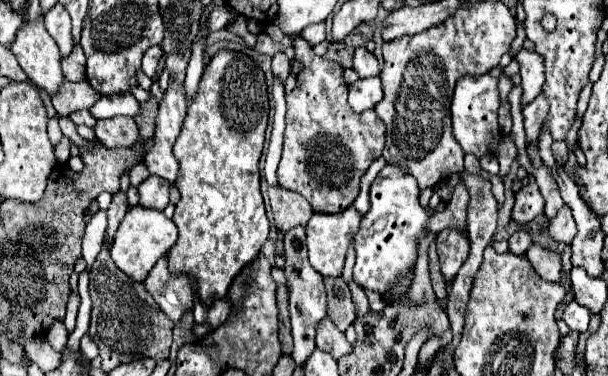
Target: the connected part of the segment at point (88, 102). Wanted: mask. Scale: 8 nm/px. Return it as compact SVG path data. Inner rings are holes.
M65 81L59 93L53 97L53 107L61 117L69 117L73 111L91 109L99 101L99 93L91 89L87 81L83 83L69 83Z

